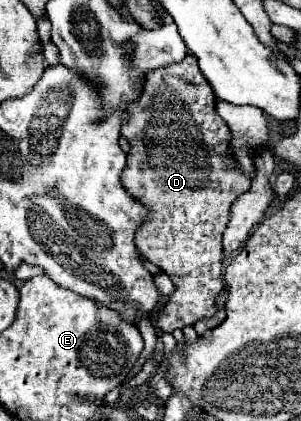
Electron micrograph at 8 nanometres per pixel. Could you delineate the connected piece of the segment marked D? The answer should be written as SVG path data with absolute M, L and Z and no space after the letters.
M189 53L183 61L145 75L143 93L139 101L127 107L127 121L121 127L121 135L131 143L127 165L121 171L121 181L125 191L149 211L135 233L135 245L143 257L165 271L175 285L173 295L169 295L165 307L155 315L155 327L161 331L183 329L185 325L193 325L199 319L215 315L215 299L223 291L223 231L229 223L233 201L251 187L251 179L233 165L229 127L217 115L215 103L215 93L211 91L207 79L203 79L195 55Z

